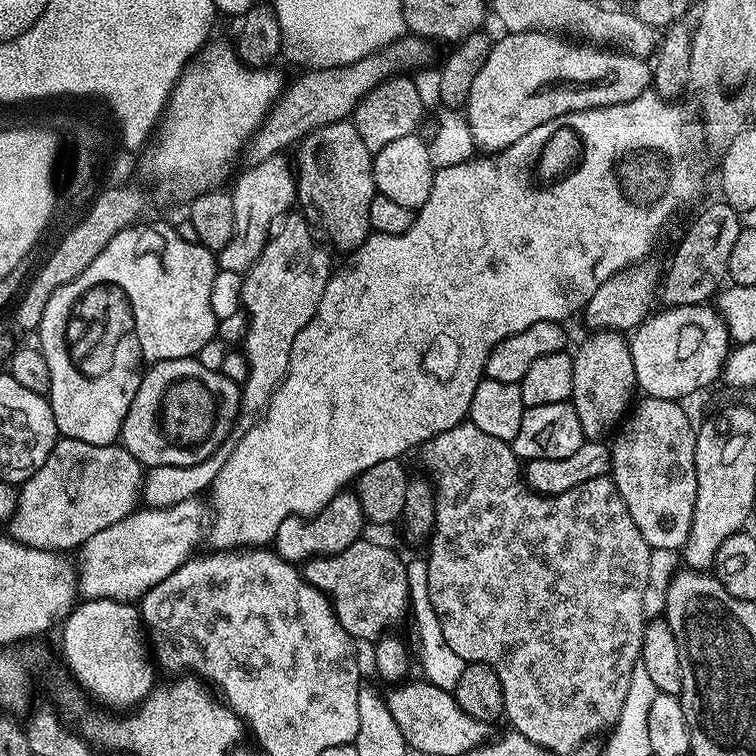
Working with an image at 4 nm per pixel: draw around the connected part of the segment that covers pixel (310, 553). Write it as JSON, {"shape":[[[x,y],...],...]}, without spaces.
{"shape":[[[341,490],[336,497],[315,516],[291,516],[278,526],[278,534],[274,541],[274,551],[284,560],[303,562],[314,556],[333,556],[346,546],[353,544],[355,540],[365,535],[366,521],[364,508],[360,505],[360,499],[355,491]]]}

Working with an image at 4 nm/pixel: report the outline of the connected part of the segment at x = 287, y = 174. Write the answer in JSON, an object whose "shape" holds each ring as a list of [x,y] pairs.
{"shape":[[[283,155],[271,156],[266,158],[266,162],[245,167],[246,170],[237,178],[236,185],[231,185],[230,191],[234,202],[234,234],[218,254],[218,268],[221,273],[244,274],[256,265],[273,231],[272,223],[276,219],[279,221],[289,211],[287,208],[291,204],[297,203],[294,168],[284,159]]]}

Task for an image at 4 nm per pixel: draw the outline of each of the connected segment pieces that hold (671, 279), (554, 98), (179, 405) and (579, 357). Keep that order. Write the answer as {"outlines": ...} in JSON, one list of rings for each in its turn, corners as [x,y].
{"outlines":[[[[717,202],[717,204],[708,204],[696,217],[692,220],[692,225],[684,232],[684,237],[676,244],[676,253],[672,256],[672,261],[669,262],[668,268],[666,264],[666,271],[662,276],[662,300],[663,303],[668,306],[675,306],[677,304],[703,304],[705,302],[711,301],[713,297],[717,295],[725,287],[726,281],[728,280],[728,267],[730,266],[730,253],[732,253],[734,247],[734,241],[738,238],[740,229],[742,227],[742,216],[741,213],[737,212],[736,209],[731,208],[729,204],[723,202]]],[[[510,32],[501,37],[493,43],[486,66],[478,70],[478,78],[474,78],[474,86],[470,86],[470,98],[466,105],[470,134],[475,147],[484,154],[501,152],[534,130],[534,126],[551,120],[559,121],[563,113],[630,102],[630,98],[638,98],[638,94],[649,91],[652,83],[649,61],[633,56],[631,52],[573,42],[551,32]]],[[[187,356],[186,358],[174,358],[163,360],[151,365],[145,371],[142,382],[138,386],[138,394],[134,394],[134,402],[130,402],[130,410],[124,419],[124,425],[120,431],[118,440],[122,447],[131,454],[145,469],[157,468],[158,466],[194,466],[201,464],[206,458],[210,458],[229,439],[228,435],[236,428],[236,418],[240,415],[240,390],[241,385],[235,384],[226,374],[220,370],[210,370],[202,366],[199,358]]],[[[598,330],[590,335],[573,355],[574,390],[570,402],[578,413],[585,439],[604,440],[631,407],[630,400],[636,392],[636,375],[631,345],[621,333]]]]}

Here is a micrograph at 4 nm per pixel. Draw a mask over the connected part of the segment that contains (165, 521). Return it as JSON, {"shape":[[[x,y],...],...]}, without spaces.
{"shape":[[[203,499],[187,500],[165,508],[141,507],[114,526],[106,526],[78,549],[78,592],[93,600],[139,601],[162,578],[192,559],[200,539],[210,528],[210,508]]]}

